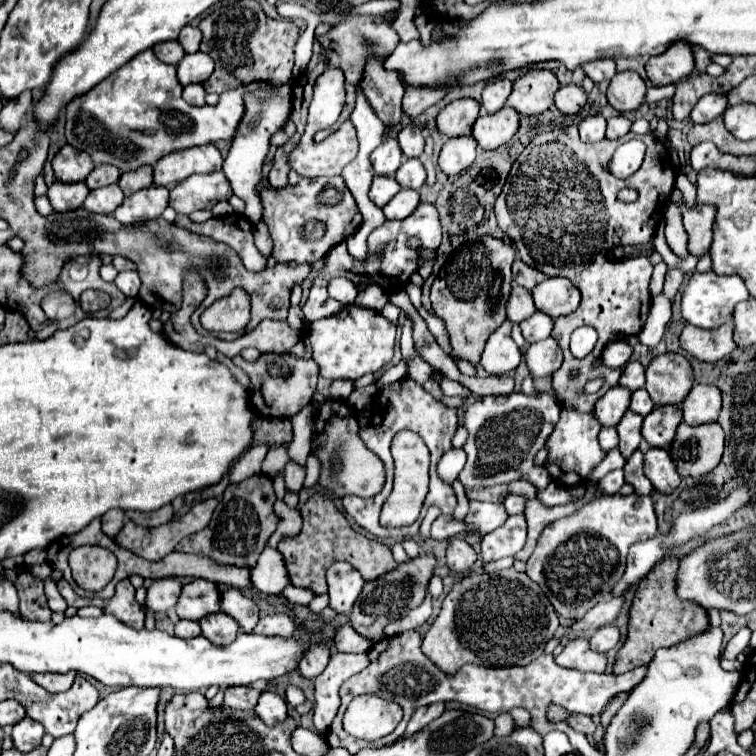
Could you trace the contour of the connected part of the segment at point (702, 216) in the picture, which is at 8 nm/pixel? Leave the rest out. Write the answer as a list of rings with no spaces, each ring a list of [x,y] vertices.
[[[684,200],[678,202],[678,208],[682,212],[684,228],[690,236],[688,250],[690,254],[702,256],[708,252],[710,242],[712,242],[712,224],[716,218],[716,208],[712,204],[696,204],[696,206],[686,206]]]

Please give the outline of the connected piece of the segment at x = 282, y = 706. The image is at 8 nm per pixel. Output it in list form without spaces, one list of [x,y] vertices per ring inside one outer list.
[[[264,690],[258,698],[258,704],[254,708],[254,712],[264,720],[264,724],[274,726],[278,722],[282,722],[288,716],[288,708],[286,708],[286,700],[270,690]]]

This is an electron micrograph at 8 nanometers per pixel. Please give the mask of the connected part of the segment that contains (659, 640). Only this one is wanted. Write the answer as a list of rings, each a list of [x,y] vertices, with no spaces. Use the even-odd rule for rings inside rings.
[[[666,558],[664,562],[656,564],[652,568],[652,572],[640,582],[640,586],[634,594],[632,608],[630,608],[628,638],[616,656],[616,664],[614,664],[616,674],[624,674],[632,668],[644,666],[652,660],[652,656],[658,648],[674,646],[674,644],[686,640],[688,636],[706,630],[706,626],[708,626],[706,610],[696,602],[688,602],[688,600],[678,598],[676,574],[678,574],[678,560]]]

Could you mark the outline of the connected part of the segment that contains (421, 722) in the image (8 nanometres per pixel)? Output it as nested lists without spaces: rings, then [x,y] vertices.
[[[432,704],[432,706],[422,706],[422,708],[418,708],[418,710],[412,714],[412,718],[410,718],[410,722],[408,722],[408,728],[406,728],[406,732],[404,732],[402,738],[408,738],[408,736],[416,734],[416,732],[422,730],[424,726],[428,726],[432,720],[436,720],[442,712],[444,712],[444,704]]]

